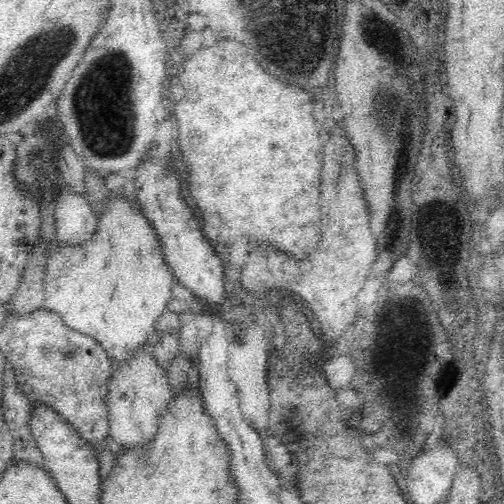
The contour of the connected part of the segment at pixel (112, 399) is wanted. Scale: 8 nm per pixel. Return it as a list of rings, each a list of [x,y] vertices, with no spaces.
[[[150,348],[138,351],[126,364],[114,367],[108,383],[109,436],[124,449],[149,445],[158,430],[160,417],[172,398],[171,386]]]

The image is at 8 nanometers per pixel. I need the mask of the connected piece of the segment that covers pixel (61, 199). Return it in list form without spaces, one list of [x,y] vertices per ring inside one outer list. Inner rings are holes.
[[[63,185],[54,202],[58,241],[69,246],[84,246],[98,232],[97,216],[84,195],[71,192]]]

